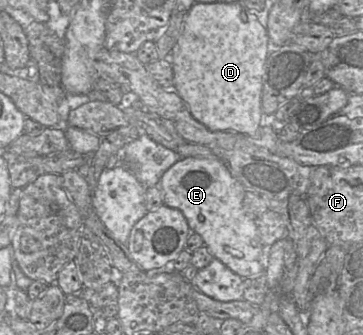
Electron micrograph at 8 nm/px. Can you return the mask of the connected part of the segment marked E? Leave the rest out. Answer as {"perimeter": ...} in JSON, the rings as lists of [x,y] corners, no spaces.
{"perimeter":[[[186,157],[171,166],[159,182],[164,205],[180,210],[191,232],[199,234],[213,258],[242,278],[257,278],[266,271],[260,263],[264,248],[256,219],[244,208],[246,189],[219,159]]]}

